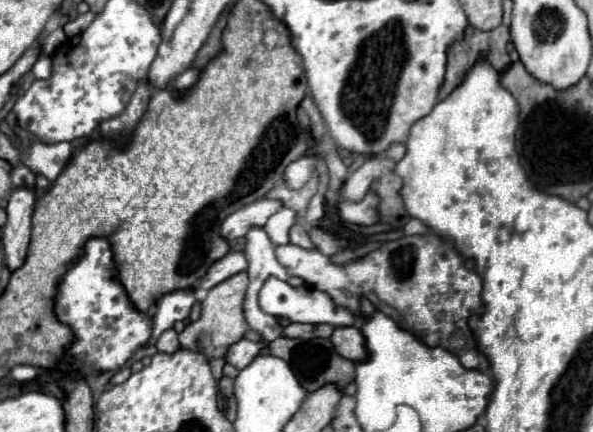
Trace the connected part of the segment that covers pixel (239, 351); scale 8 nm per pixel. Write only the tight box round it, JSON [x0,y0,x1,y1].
[224,338,266,370]

